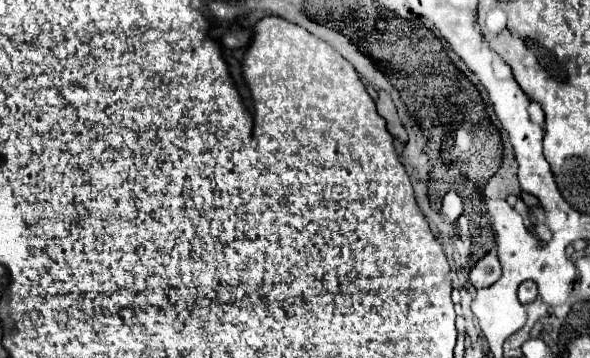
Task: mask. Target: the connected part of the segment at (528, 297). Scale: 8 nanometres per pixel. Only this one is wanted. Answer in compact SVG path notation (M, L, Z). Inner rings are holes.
M525 280L525 282L519 286L519 300L521 300L523 304L531 304L535 298L537 298L537 286L535 286L535 282Z

